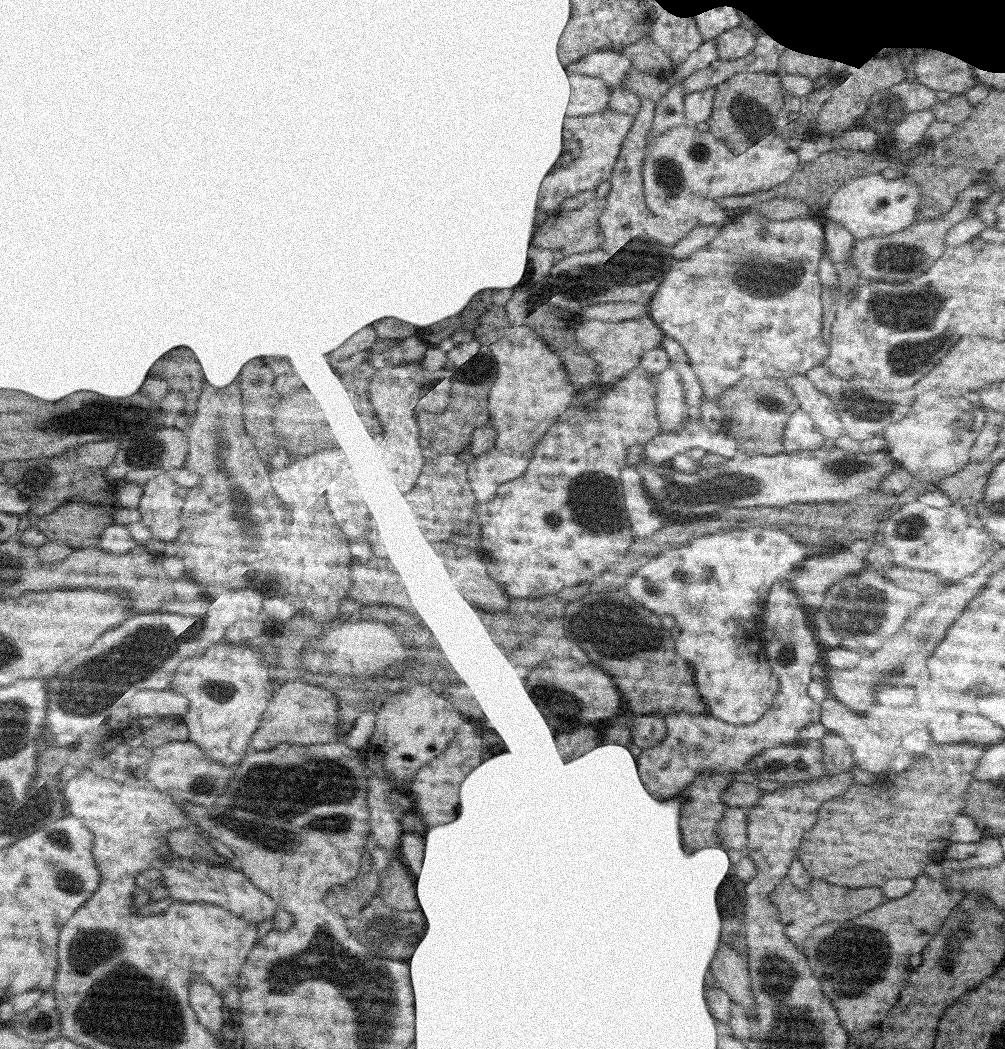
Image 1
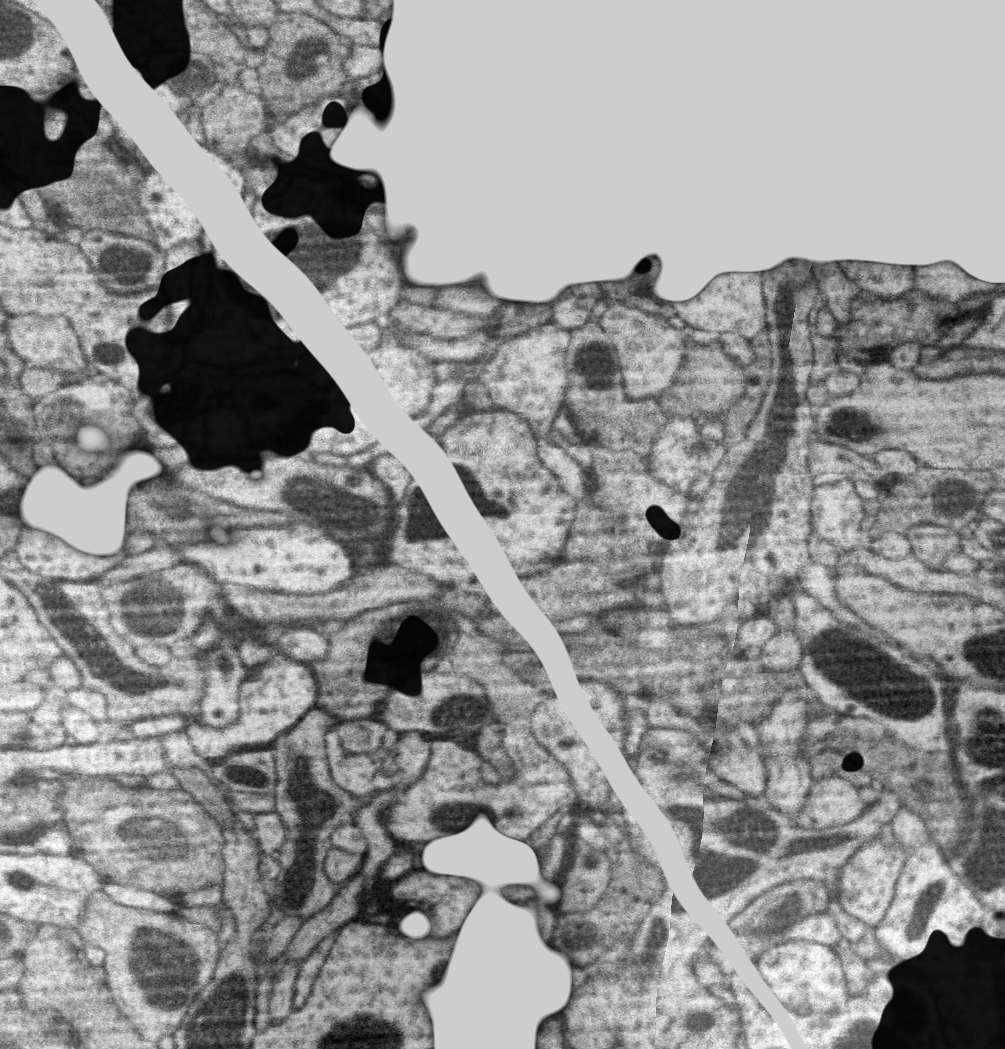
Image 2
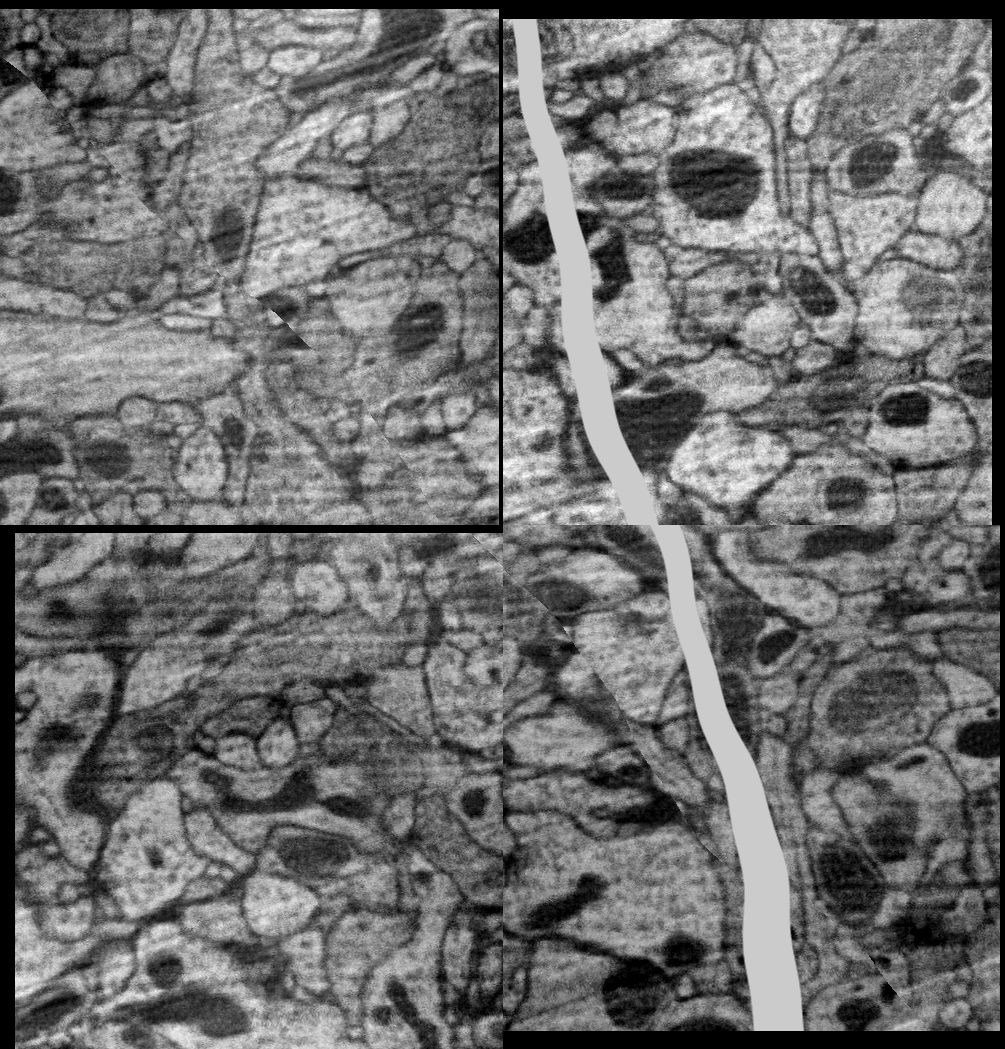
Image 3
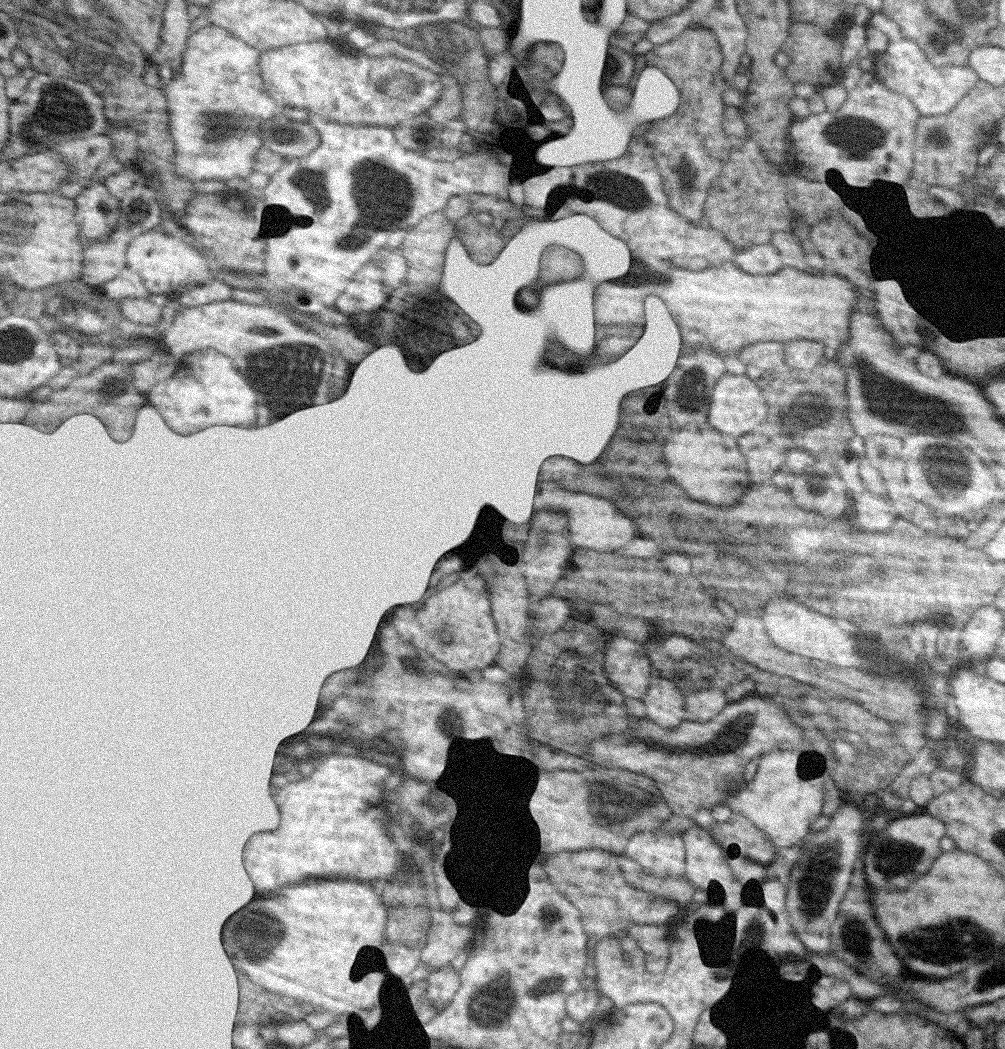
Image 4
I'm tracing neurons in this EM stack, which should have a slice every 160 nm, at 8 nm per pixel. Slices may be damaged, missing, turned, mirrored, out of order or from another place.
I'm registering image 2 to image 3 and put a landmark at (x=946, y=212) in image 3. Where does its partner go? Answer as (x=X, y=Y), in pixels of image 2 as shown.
(x=46, y=327)

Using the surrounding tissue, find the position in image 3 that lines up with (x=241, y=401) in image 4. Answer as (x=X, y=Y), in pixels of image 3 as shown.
(x=683, y=455)

